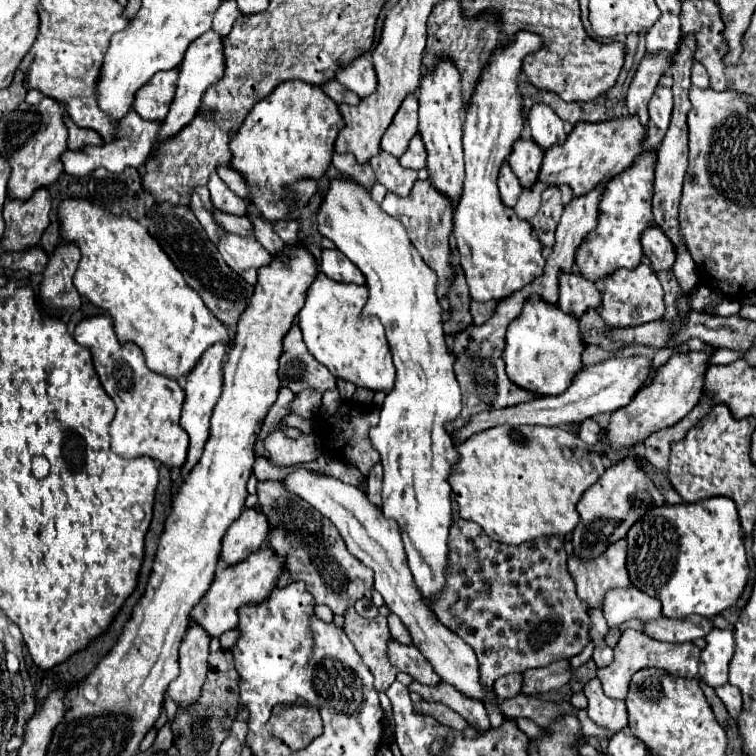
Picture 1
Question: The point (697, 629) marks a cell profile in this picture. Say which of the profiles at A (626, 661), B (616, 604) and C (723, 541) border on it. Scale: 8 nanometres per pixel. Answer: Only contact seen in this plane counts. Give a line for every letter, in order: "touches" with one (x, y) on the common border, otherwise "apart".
A: touches (665, 641)
B: touches (653, 619)
C: touches (685, 616)

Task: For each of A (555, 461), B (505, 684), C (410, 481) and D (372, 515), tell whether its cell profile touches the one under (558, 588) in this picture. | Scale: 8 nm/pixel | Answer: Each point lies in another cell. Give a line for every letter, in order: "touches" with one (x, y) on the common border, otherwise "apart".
A: touches (506, 543)
B: touches (504, 675)
C: touches (446, 566)
D: touches (464, 642)

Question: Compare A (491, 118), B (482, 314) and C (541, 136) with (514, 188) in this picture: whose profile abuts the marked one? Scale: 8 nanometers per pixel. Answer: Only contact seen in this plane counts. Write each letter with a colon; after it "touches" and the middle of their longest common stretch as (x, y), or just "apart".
A: touches (498, 188)
B: apart
C: apart

